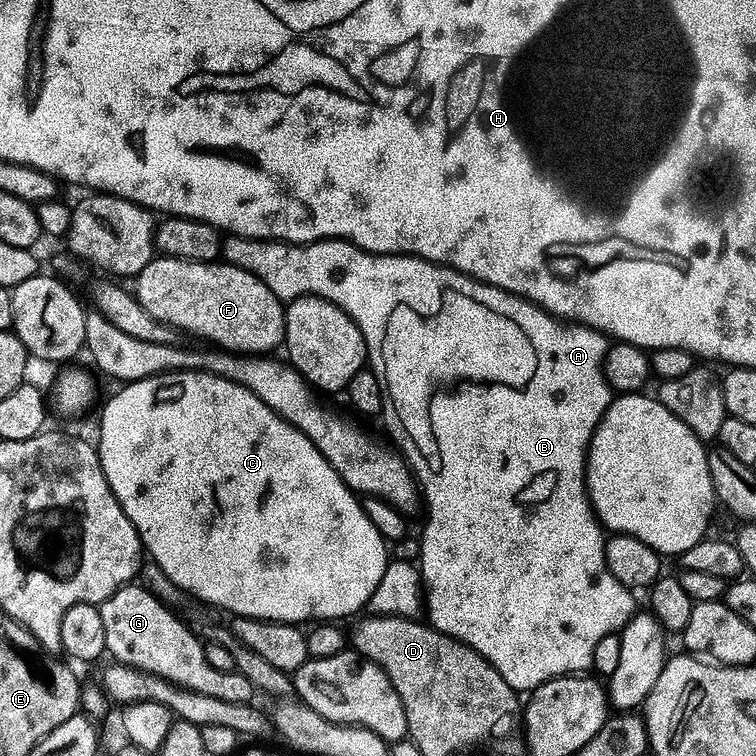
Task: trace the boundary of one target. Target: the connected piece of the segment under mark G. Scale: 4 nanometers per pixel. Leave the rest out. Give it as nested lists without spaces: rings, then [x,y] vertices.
[[[134,587],[121,588],[102,605],[106,642],[140,644],[140,652],[148,652],[148,660],[140,660],[140,664],[144,664],[141,673],[165,678],[180,676],[178,684],[181,688],[222,699],[226,703],[238,704],[249,699],[250,688],[242,676],[219,672],[210,666],[201,637],[195,631],[192,633],[174,613],[167,612],[150,593]]]

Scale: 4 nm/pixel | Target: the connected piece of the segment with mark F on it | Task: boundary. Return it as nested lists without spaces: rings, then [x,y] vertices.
[[[174,256],[154,258],[135,281],[134,295],[155,320],[175,328],[177,333],[189,332],[200,340],[209,340],[212,343],[209,345],[227,353],[247,354],[249,357],[274,353],[272,351],[286,340],[288,321],[285,305],[265,286],[257,273],[255,276],[244,268],[224,263],[199,264],[194,260],[176,260]]]

